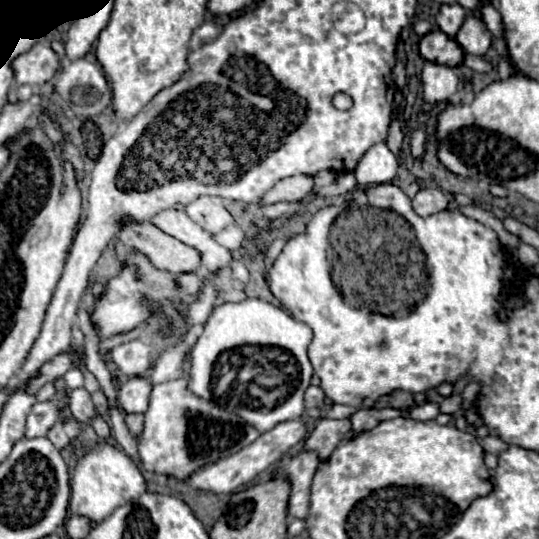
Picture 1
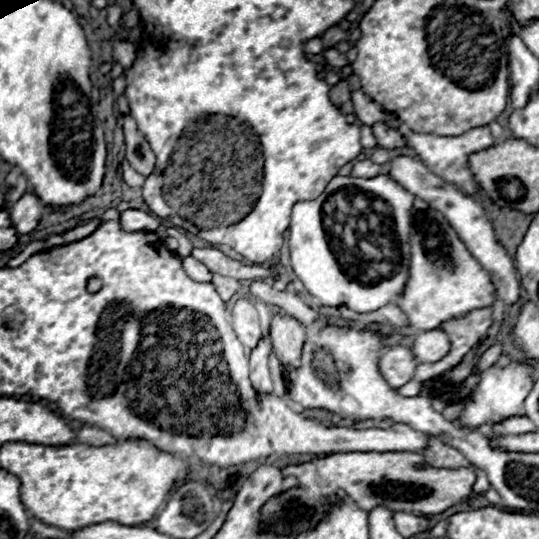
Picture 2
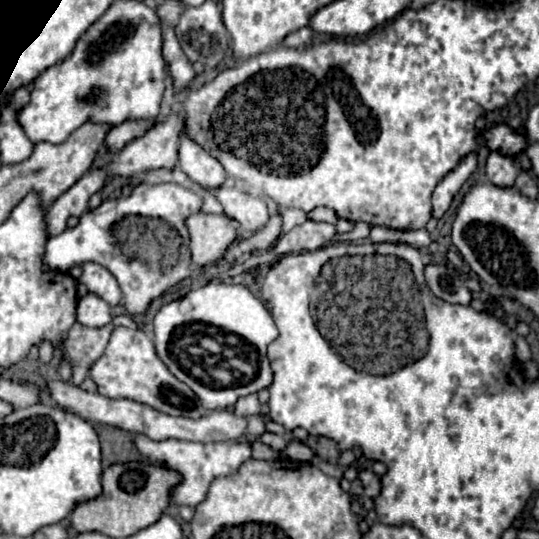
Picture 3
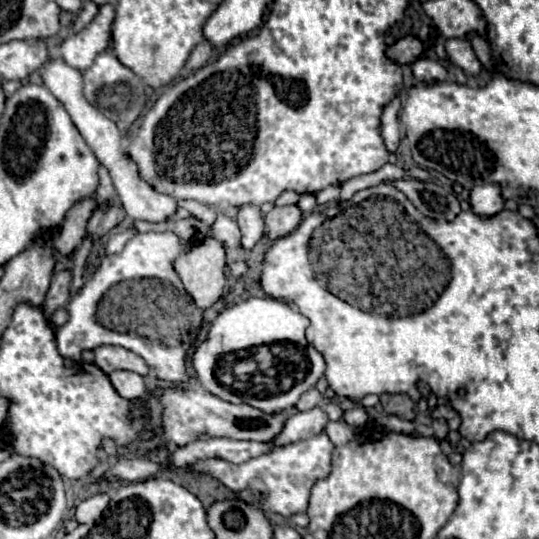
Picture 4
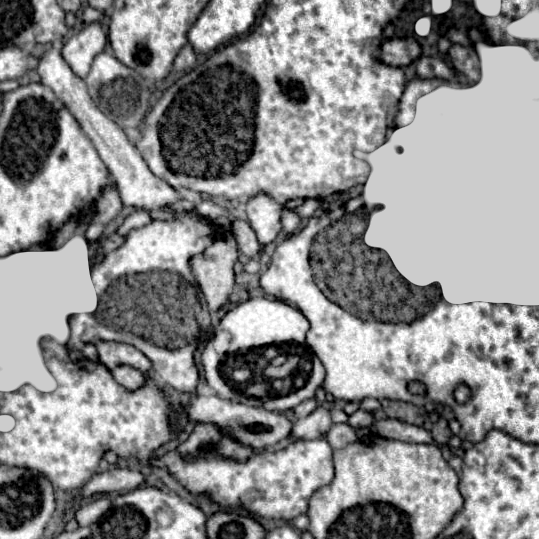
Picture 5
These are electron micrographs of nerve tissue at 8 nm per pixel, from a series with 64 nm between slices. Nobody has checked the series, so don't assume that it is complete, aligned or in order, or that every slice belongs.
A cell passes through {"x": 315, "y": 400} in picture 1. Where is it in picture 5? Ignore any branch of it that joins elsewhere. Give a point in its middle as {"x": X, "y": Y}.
{"x": 303, "y": 410}

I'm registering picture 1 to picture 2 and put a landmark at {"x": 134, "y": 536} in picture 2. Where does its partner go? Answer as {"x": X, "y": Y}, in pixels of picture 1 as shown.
{"x": 86, "y": 37}

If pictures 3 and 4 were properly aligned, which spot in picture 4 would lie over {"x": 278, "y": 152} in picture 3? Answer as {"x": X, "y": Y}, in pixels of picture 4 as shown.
{"x": 220, "y": 161}

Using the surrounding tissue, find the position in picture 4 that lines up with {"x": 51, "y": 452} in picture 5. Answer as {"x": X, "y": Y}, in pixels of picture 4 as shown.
{"x": 54, "y": 450}

